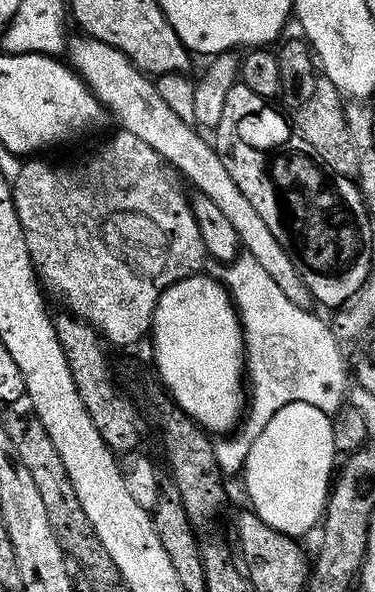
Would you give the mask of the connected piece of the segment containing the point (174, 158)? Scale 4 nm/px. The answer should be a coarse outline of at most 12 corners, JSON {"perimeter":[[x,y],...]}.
{"perimeter":[[76,34],[66,60],[123,131],[234,226],[294,306],[314,299],[215,147],[126,53]]}

